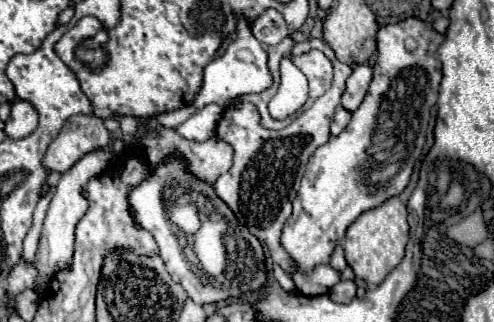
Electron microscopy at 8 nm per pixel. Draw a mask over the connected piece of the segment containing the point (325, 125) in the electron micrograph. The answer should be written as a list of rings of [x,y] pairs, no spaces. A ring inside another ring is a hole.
[[[308,39],[301,43],[296,43],[292,47],[292,55],[297,56],[308,53],[311,49],[322,51],[334,65],[334,83],[332,87],[314,101],[314,105],[298,115],[286,129],[282,131],[270,131],[260,125],[258,113],[254,119],[254,105],[230,105],[220,123],[216,135],[230,143],[234,147],[234,165],[226,175],[222,175],[216,183],[214,189],[220,199],[224,199],[230,209],[234,211],[236,219],[250,229],[252,235],[256,235],[268,249],[274,259],[296,283],[298,291],[302,295],[324,295],[330,291],[336,281],[340,281],[340,271],[336,271],[332,265],[316,265],[310,273],[298,273],[294,259],[284,251],[280,245],[280,235],[282,227],[288,221],[292,213],[292,201],[298,193],[300,179],[304,175],[304,167],[314,153],[316,147],[324,145],[330,139],[330,123],[334,119],[334,111],[340,105],[342,93],[346,89],[346,79],[352,75],[352,67],[346,63],[340,63],[334,55],[334,51],[324,43],[322,39]]]

